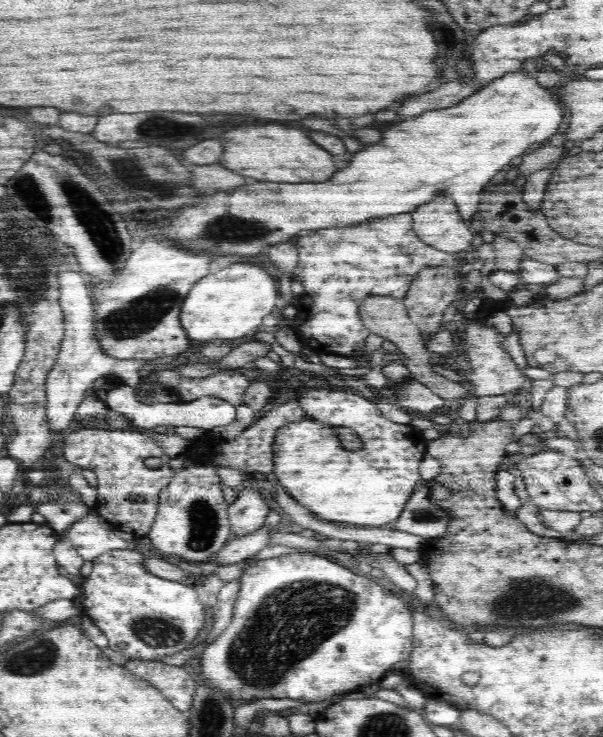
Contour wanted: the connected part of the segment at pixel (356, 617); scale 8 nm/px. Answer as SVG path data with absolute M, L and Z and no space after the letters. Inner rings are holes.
M288 554L278 558L266 558L247 568L240 577L240 592L235 598L233 615L230 624L214 639L214 642L205 646L201 653L198 666L198 675L204 682L212 687L224 691L234 703L253 701L256 699L294 699L305 702L320 702L330 699L331 696L353 690L362 690L364 686L379 684L380 680L391 672L392 666L398 662L406 661L413 652L413 622L411 607L398 593L386 592L373 578L364 574L355 574L348 568L315 554Z

